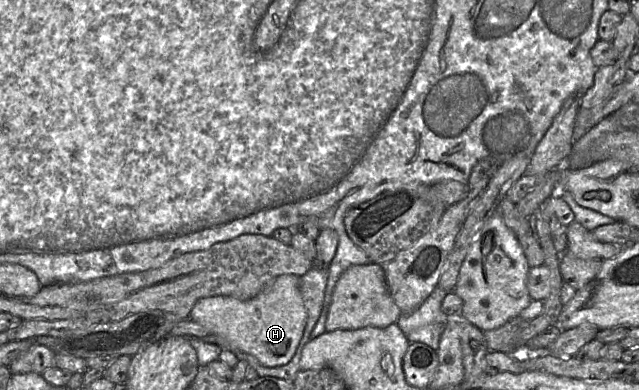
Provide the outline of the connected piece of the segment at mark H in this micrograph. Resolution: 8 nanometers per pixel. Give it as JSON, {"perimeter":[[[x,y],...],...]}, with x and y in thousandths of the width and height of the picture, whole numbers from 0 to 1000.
{"perimeter":[[[438,705],[404,756],[388,769],[358,759],[315,764],[302,785],[296,815],[321,838],[347,895],[393,908],[418,941],[446,936],[459,918],[480,823],[469,710]]]}

